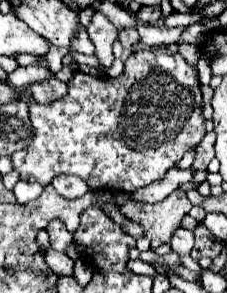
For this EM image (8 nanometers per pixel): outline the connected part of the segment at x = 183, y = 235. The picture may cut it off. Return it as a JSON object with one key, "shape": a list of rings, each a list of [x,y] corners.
{"shape":[[[179,227],[173,237],[171,237],[171,249],[177,253],[177,255],[187,255],[191,249],[193,249],[193,231],[187,231],[183,227]]]}

